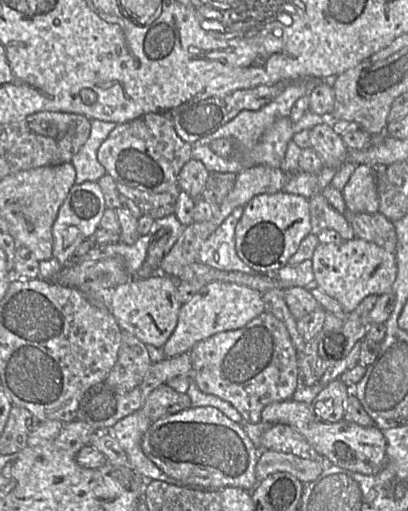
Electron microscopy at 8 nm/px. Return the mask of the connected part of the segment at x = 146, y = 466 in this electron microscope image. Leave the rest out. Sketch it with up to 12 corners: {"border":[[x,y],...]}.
{"border":[[139,409],[110,429],[130,462],[148,481],[167,476],[142,450],[152,423]]}

